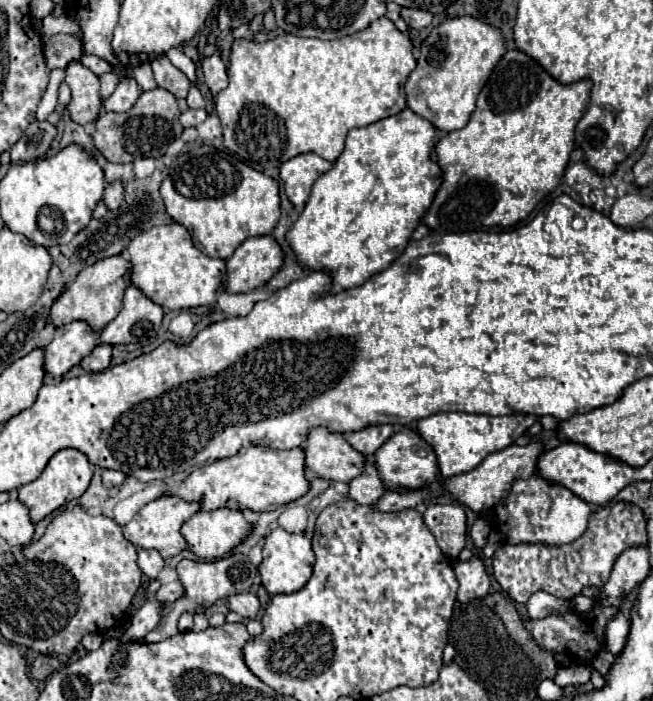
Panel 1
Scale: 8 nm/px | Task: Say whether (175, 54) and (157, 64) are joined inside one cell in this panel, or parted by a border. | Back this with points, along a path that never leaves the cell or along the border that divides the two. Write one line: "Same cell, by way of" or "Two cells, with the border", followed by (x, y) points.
Two cells, with the border (166, 55), (171, 64), (181, 70), (181, 72), (184, 72), (187, 78), (195, 84)

